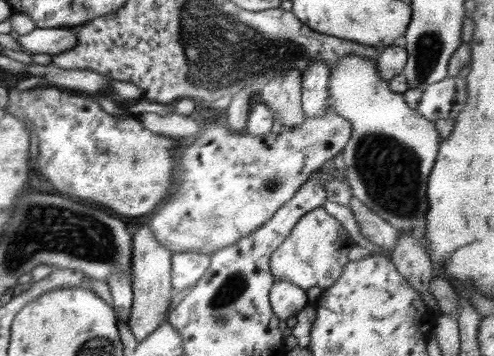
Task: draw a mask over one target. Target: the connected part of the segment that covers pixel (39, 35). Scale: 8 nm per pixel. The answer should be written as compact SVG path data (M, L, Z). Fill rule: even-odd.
M35 28L26 35L16 38L25 53L50 54L51 56L68 51L77 45L76 28Z

